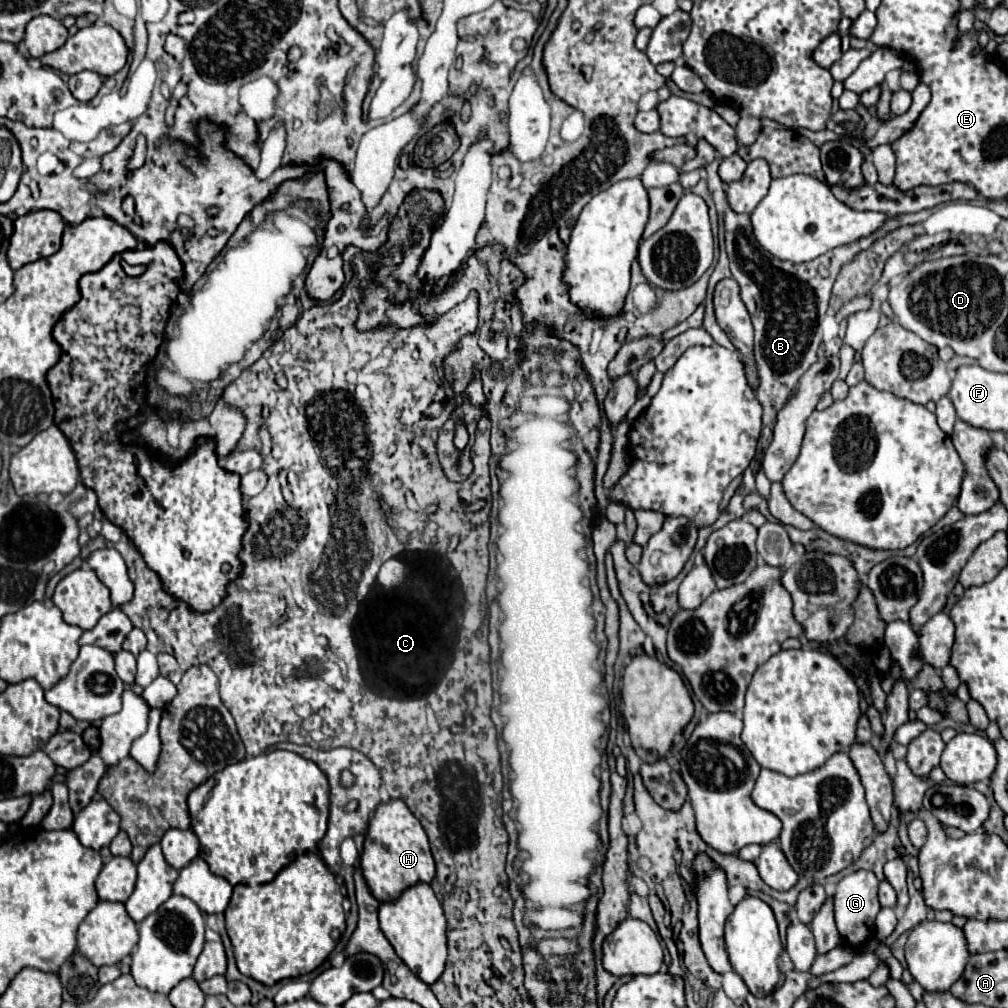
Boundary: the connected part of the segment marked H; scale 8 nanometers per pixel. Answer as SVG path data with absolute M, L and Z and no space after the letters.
M390 800L376 808L364 840L360 866L372 896L382 904L396 902L410 886L420 882L430 884L434 880L436 864L428 846L428 836L402 800Z

